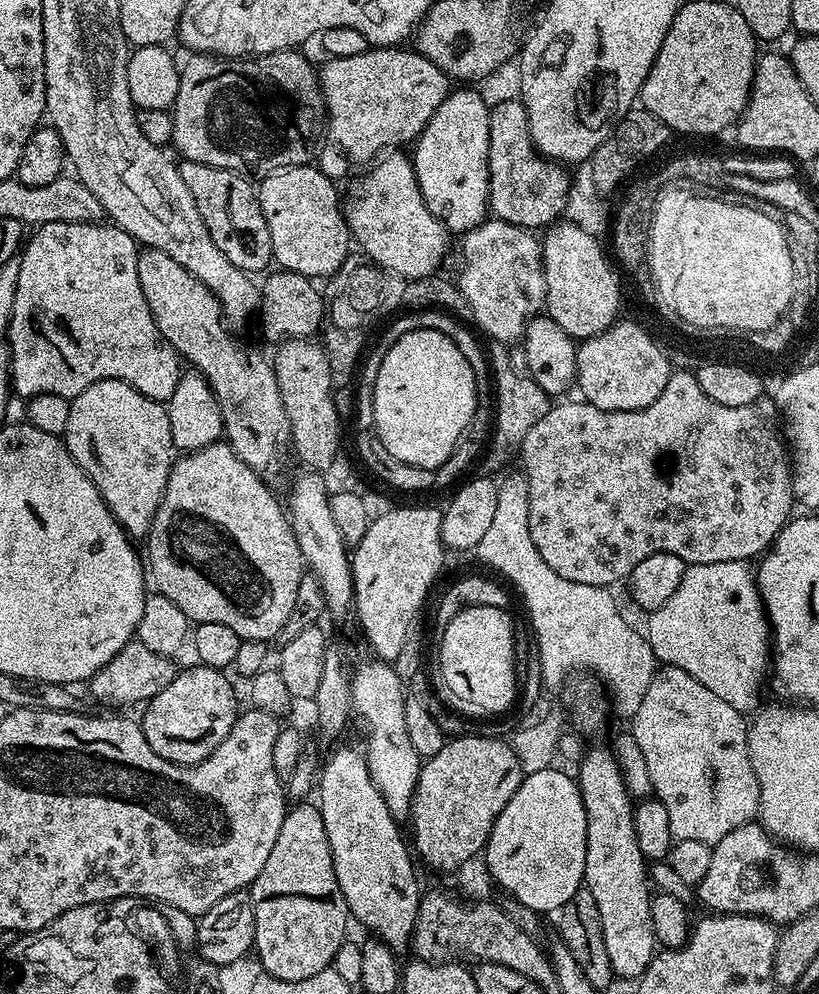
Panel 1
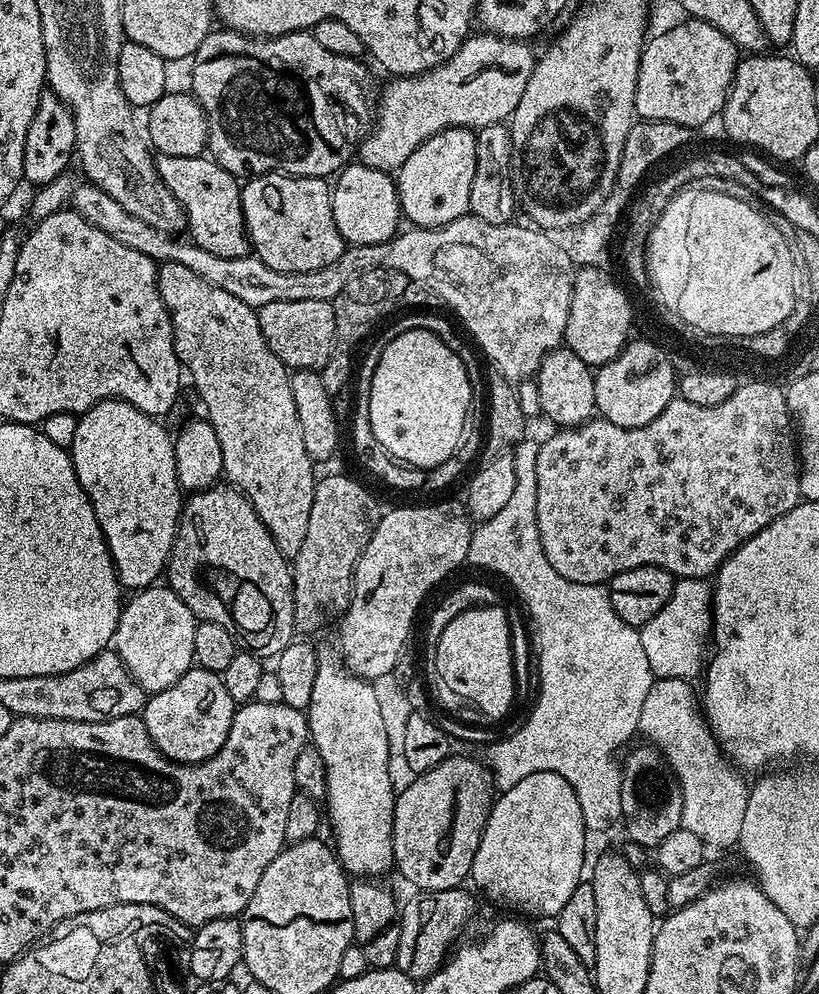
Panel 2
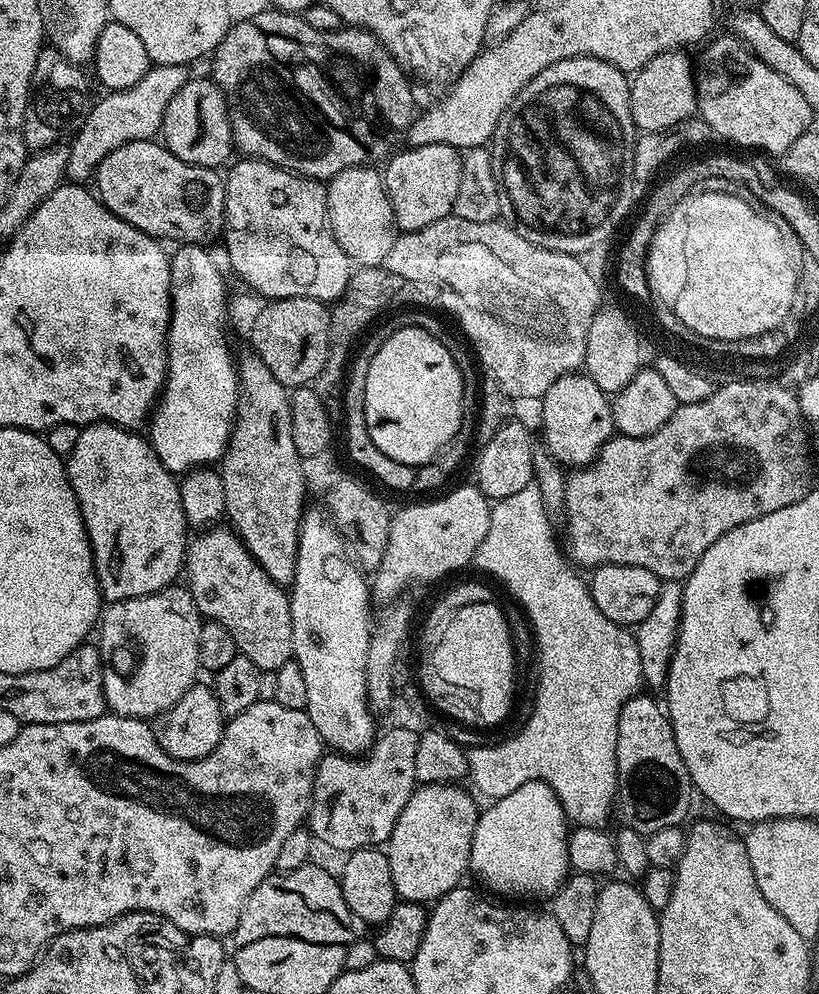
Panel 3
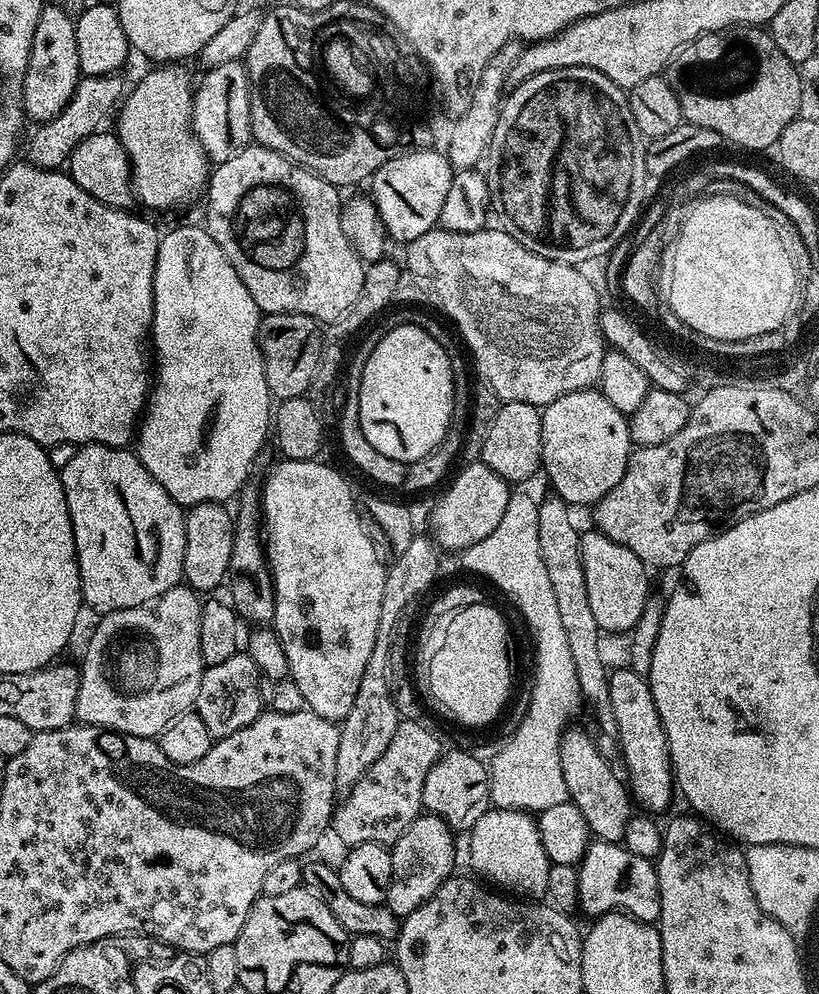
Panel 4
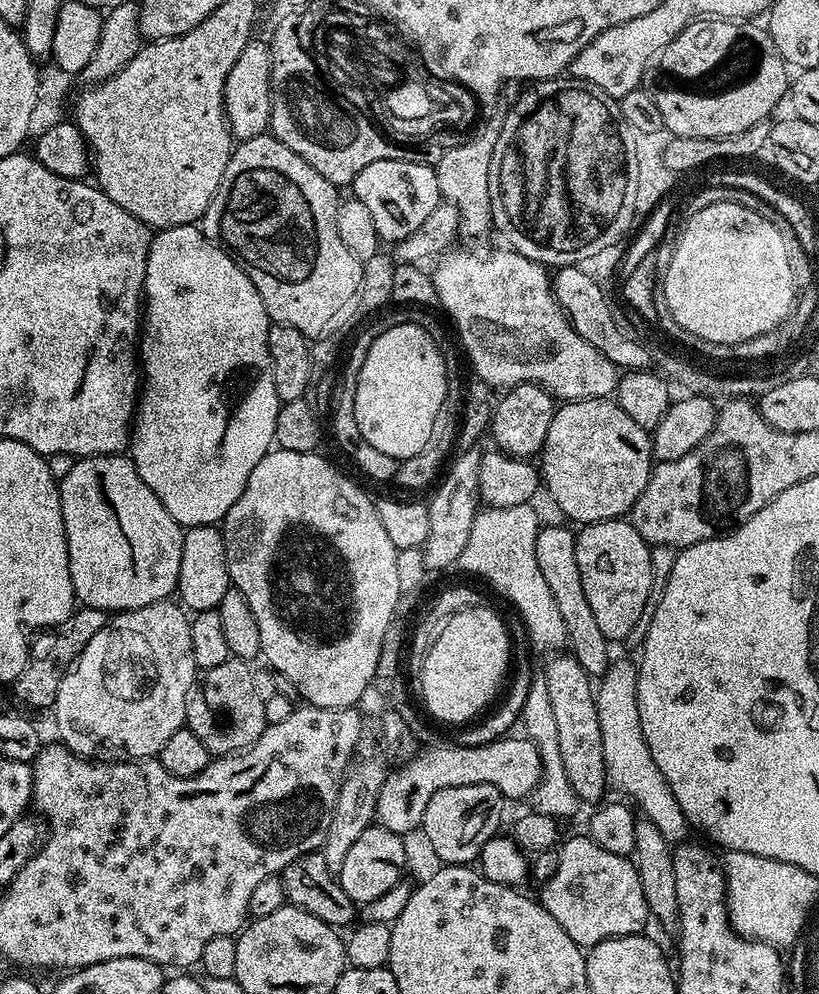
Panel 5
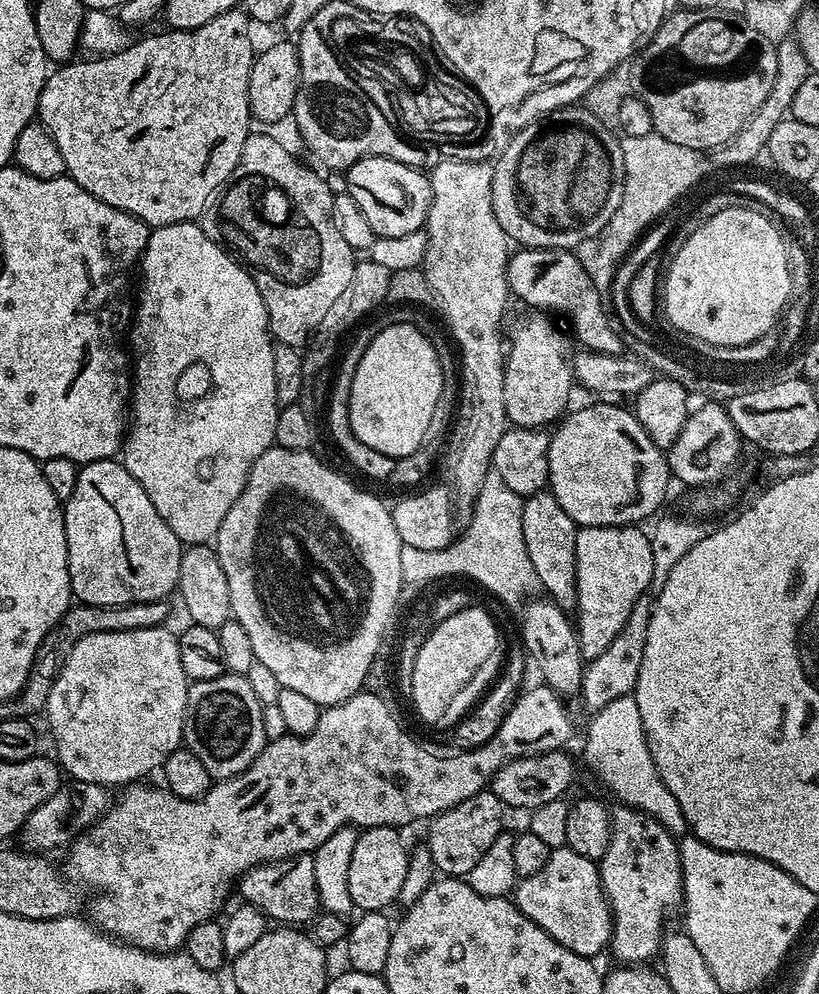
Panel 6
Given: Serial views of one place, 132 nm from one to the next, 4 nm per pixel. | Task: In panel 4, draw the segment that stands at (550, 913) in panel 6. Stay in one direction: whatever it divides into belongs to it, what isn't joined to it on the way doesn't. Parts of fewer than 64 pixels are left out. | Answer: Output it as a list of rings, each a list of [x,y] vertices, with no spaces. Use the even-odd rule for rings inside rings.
[[[593,839],[581,858],[578,874],[579,911],[584,911],[588,918],[604,916],[613,910],[624,912],[640,920],[643,924],[655,925],[660,919],[660,891],[658,874],[653,861],[638,858],[630,854],[623,843],[611,844],[605,840]]]

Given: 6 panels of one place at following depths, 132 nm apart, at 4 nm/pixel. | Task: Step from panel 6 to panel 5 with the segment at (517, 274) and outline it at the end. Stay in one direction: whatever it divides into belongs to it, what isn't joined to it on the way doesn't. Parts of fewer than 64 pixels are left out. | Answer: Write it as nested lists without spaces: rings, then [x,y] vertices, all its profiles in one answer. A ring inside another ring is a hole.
[[[577,266],[557,267],[551,281],[552,292],[568,313],[569,322],[574,330],[578,330],[578,334],[582,334],[582,338],[586,338],[586,342],[590,342],[590,346],[594,346],[594,350],[606,354],[606,358],[610,358],[610,362],[614,362],[621,370],[644,370],[645,341],[633,335],[627,327],[620,328],[611,306],[608,305],[608,296],[604,293],[605,285],[582,274]]]

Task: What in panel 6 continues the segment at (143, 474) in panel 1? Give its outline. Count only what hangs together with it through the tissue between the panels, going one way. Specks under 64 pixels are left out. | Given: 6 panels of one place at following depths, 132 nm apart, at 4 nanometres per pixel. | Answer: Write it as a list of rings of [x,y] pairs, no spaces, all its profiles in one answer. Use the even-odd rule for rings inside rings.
[[[119,459],[95,460],[83,465],[78,474],[78,482],[74,482],[74,494],[70,494],[68,500],[63,501],[64,529],[66,530],[66,550],[68,551],[68,573],[72,583],[72,595],[81,604],[97,604],[98,606],[118,606],[119,604],[133,604],[134,602],[146,602],[147,600],[163,600],[171,597],[177,591],[180,582],[180,553],[182,545],[180,539],[166,526],[162,514],[154,510],[154,502],[150,502],[150,494],[142,490],[138,478],[126,470],[126,466]]]

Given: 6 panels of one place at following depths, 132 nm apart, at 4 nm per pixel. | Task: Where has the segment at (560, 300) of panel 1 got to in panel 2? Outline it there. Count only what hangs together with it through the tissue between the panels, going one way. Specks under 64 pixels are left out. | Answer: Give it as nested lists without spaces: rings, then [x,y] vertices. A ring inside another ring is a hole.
[[[588,266],[572,277],[572,297],[570,298],[570,318],[566,318],[564,344],[582,362],[589,366],[599,366],[610,362],[629,343],[628,331],[632,328],[632,304],[628,296],[596,266]]]

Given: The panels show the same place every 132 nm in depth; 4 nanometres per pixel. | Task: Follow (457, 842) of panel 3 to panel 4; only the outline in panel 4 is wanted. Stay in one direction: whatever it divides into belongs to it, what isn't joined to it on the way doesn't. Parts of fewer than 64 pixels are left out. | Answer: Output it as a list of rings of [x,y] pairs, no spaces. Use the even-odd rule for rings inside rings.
[[[421,814],[404,831],[402,838],[391,845],[392,881],[388,887],[388,909],[401,918],[422,906],[444,881],[453,875],[456,864],[456,840],[451,828],[441,816]]]

